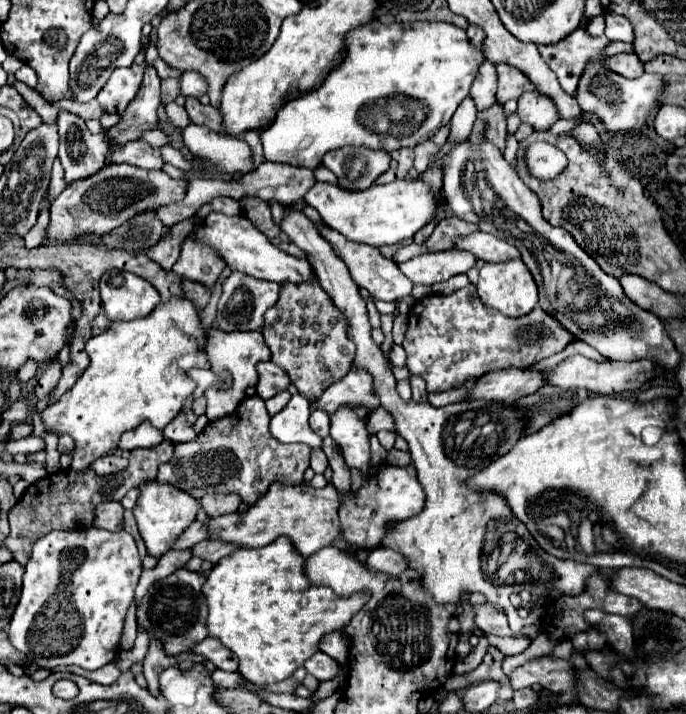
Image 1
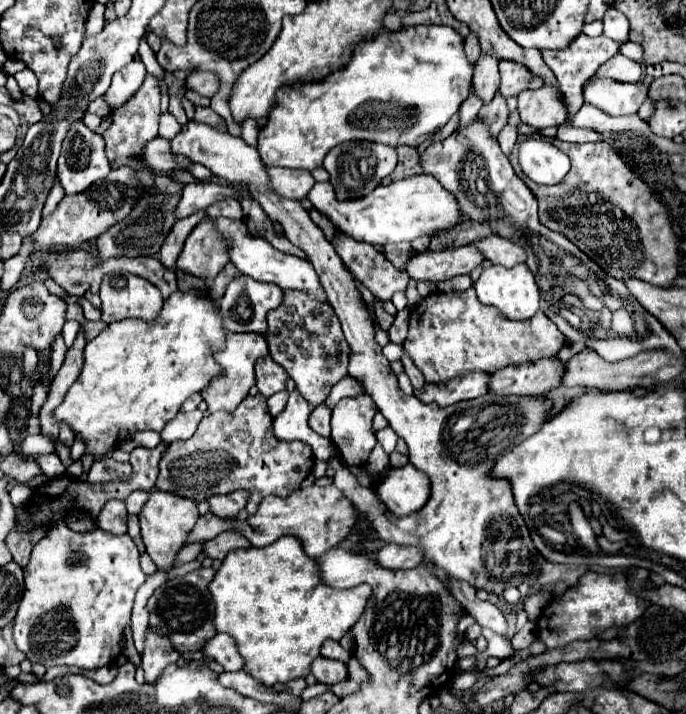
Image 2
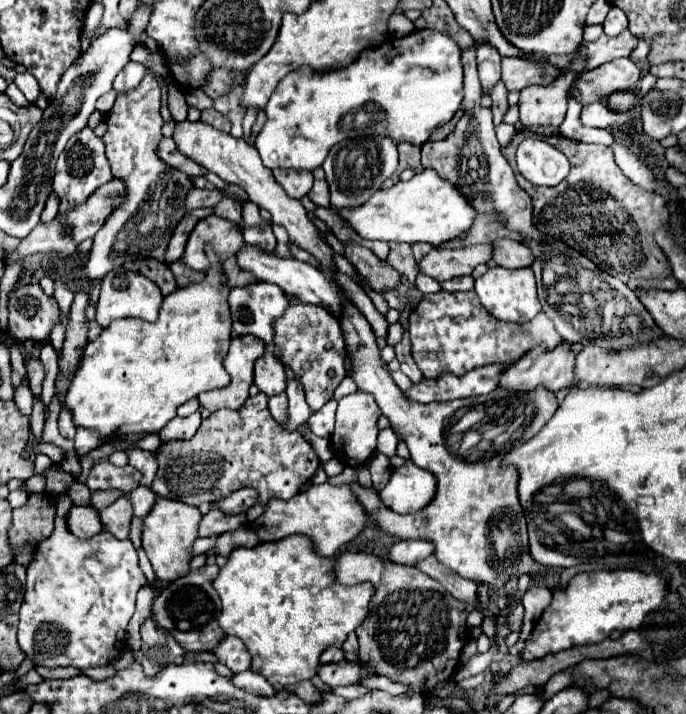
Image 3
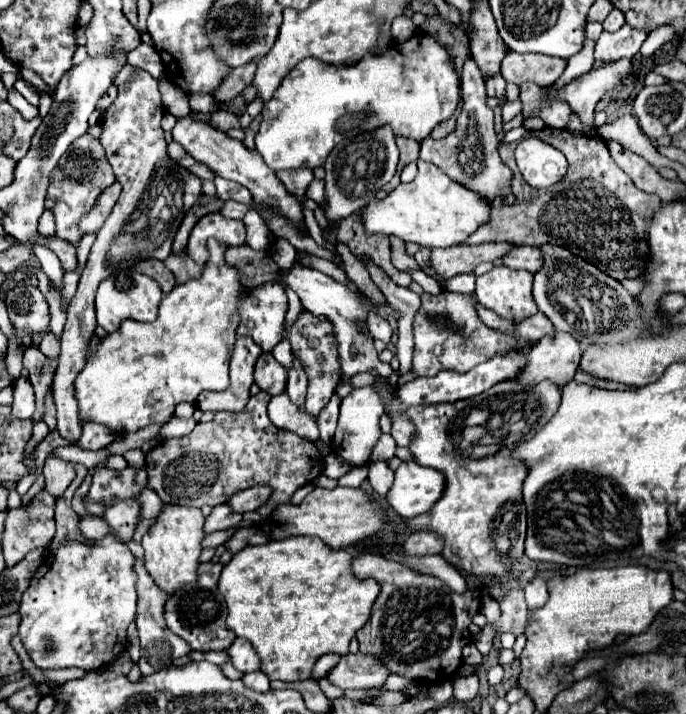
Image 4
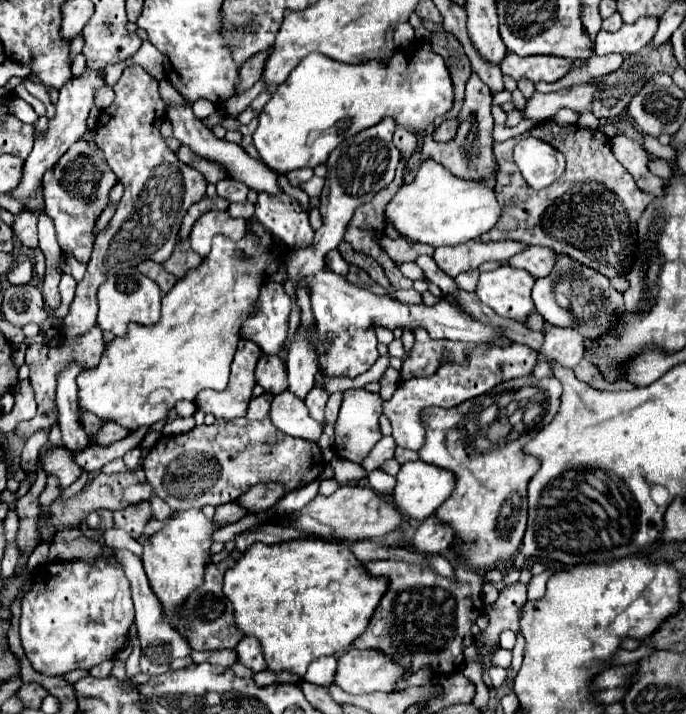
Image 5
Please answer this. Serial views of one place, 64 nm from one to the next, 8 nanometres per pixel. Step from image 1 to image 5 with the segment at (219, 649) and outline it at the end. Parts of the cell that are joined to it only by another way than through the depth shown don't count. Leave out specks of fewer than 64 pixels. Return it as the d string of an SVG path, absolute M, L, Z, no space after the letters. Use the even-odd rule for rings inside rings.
M244 638L238 646L236 646L236 652L238 652L238 660L244 664L244 666L248 666L248 668L252 668L252 670L256 670L256 672L260 672L260 670L266 670L266 660L264 660L264 656L262 656L262 646L254 640L254 638Z

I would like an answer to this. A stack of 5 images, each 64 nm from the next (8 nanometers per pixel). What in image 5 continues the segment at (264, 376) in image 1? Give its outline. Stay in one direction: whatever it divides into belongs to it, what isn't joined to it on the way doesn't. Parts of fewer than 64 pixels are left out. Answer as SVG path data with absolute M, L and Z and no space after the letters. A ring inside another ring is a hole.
M262 354L256 366L256 382L270 394L280 394L286 390L286 366L278 356Z

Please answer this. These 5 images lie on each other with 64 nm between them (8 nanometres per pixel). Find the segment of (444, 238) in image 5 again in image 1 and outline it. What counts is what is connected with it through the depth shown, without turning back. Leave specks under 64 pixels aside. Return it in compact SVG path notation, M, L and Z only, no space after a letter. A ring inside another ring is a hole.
M396 180L384 186L374 184L362 192L342 192L336 184L316 182L304 198L320 212L330 228L338 230L352 242L364 242L376 248L414 238L418 230L436 220L440 208L446 204L446 198L438 198L422 180Z

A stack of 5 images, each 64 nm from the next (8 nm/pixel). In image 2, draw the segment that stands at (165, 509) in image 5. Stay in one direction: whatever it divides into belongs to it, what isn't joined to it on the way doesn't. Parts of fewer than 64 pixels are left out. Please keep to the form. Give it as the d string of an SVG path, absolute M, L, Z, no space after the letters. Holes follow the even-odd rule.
M144 490L132 492L132 494L126 498L128 512L130 512L130 514L140 514L140 510L142 510L142 506L144 506L146 500L148 500L148 492L144 492Z

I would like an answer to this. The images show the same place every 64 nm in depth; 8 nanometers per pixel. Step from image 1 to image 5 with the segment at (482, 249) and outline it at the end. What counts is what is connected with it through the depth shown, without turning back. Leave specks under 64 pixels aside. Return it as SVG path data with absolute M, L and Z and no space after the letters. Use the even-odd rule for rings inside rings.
M528 246L524 252L510 258L510 266L528 270L534 278L544 278L556 264L556 252L544 246Z

